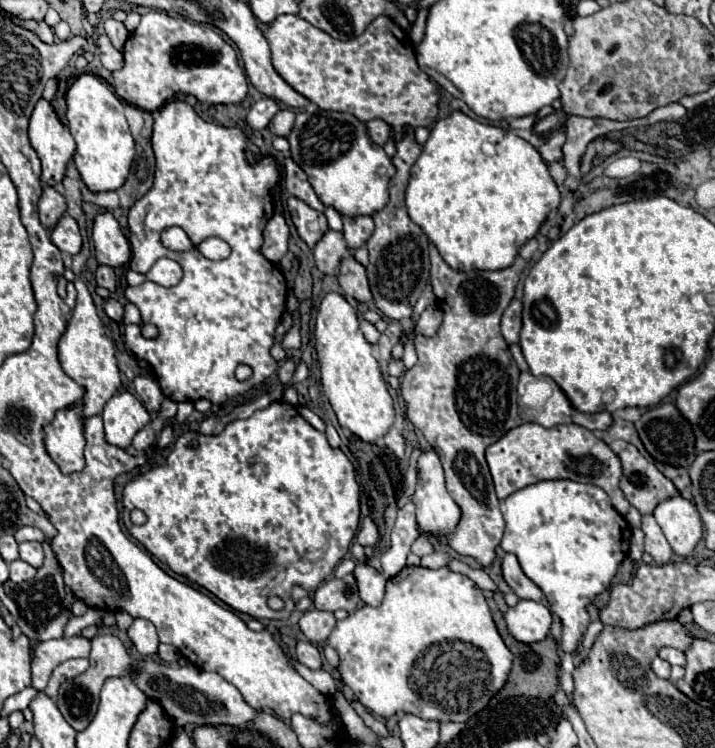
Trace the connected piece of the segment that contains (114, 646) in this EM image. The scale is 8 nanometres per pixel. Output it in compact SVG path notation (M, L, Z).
M101 634L101 636L95 636L91 640L91 654L89 654L89 668L79 674L77 678L73 680L67 680L61 688L59 688L59 694L57 694L57 708L61 710L63 718L77 730L85 730L89 726L89 722L93 720L95 712L97 712L97 706L99 706L99 690L101 686L105 684L107 678L111 676L127 676L131 674L133 670L133 660L129 658L123 642L113 636L113 634Z

